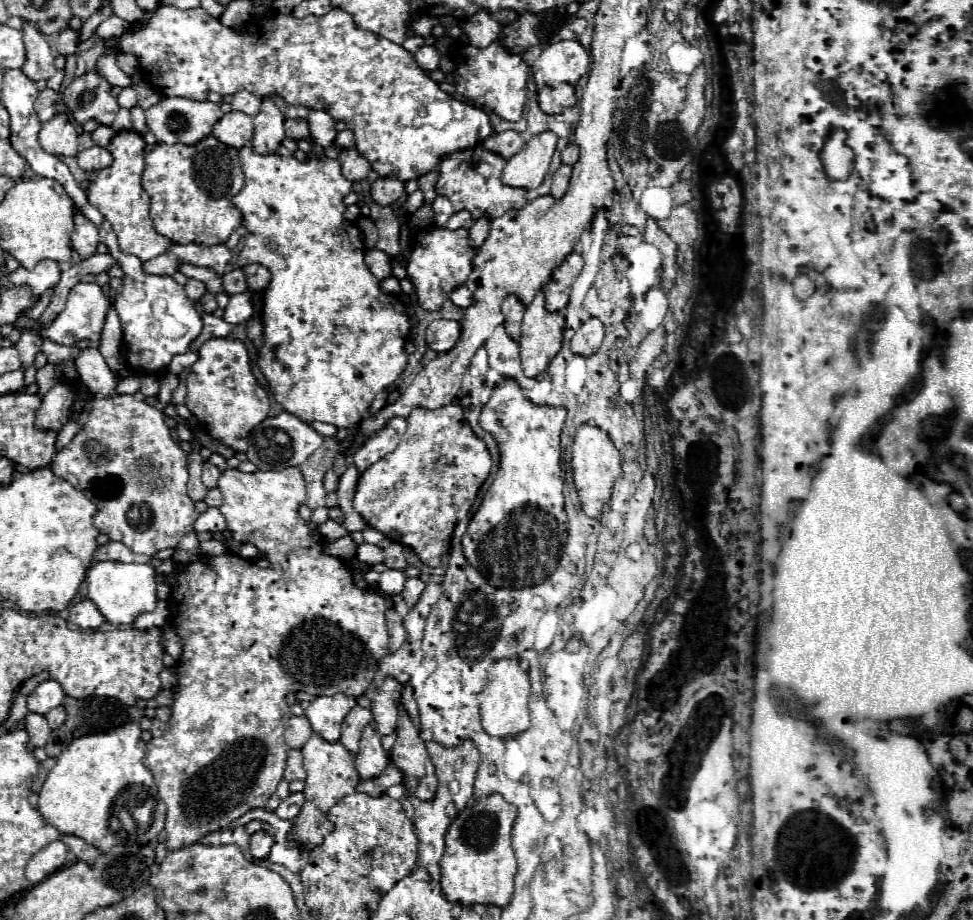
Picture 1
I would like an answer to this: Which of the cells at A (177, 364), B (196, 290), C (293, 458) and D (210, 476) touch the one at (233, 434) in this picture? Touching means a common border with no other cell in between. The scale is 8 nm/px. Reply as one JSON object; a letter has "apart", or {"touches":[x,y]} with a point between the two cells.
{"A":{"touches":[195,360]},"B":"apart","C":{"touches":[250,433]},"D":"apart"}

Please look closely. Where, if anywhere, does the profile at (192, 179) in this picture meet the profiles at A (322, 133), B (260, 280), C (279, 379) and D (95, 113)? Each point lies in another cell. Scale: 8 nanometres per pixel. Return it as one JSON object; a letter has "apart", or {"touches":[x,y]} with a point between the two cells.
{"A":"apart","B":"apart","C":{"touches":[242,188]},"D":"apart"}

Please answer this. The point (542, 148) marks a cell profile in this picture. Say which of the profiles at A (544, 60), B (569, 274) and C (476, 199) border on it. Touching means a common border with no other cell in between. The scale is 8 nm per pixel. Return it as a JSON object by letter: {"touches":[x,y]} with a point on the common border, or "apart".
{"A":"apart","B":"apart","C":{"touches":[509,184]}}

